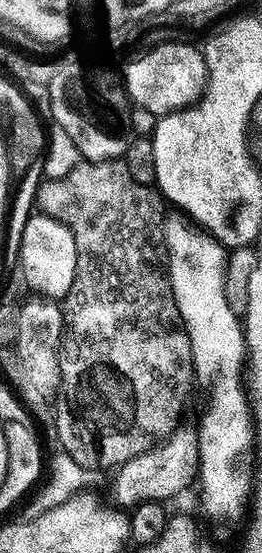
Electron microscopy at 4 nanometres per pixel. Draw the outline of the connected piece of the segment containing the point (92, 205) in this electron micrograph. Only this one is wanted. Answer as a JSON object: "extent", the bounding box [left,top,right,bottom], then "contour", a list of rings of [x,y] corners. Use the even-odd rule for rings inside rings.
{"extent":[35,158,196,472],"contour":[[[107,158],[104,162],[89,162],[80,160],[65,176],[47,178],[39,186],[35,194],[38,213],[48,214],[53,220],[65,224],[69,232],[73,232],[73,244],[77,248],[77,268],[73,276],[73,284],[62,299],[63,308],[63,345],[59,352],[59,367],[61,378],[59,392],[53,399],[55,405],[55,434],[59,437],[62,453],[73,456],[77,464],[87,470],[106,472],[107,469],[118,468],[126,461],[141,456],[147,450],[154,451],[156,447],[172,437],[176,432],[175,425],[187,406],[187,397],[191,394],[191,386],[196,385],[195,369],[193,368],[193,352],[187,329],[183,326],[181,316],[177,312],[177,304],[173,300],[171,281],[167,278],[165,265],[165,219],[163,206],[165,199],[154,185],[137,184],[133,180],[133,172],[129,172],[126,161]]]}

